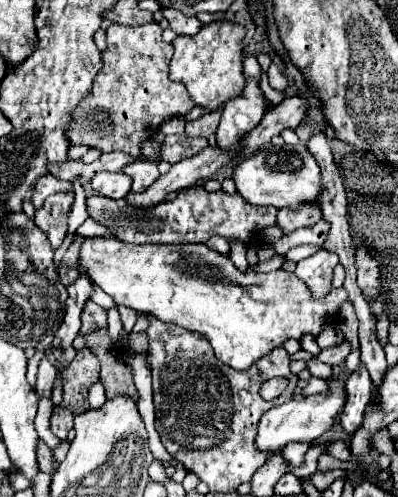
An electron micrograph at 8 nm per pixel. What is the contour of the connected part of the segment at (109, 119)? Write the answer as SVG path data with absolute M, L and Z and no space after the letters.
M152 21L148 25L138 25L138 27L112 23L106 29L106 51L102 53L102 59L104 59L104 67L96 75L92 91L88 93L88 97L84 97L84 101L80 101L80 105L76 105L76 109L72 113L72 125L68 125L70 145L94 147L100 153L122 151L122 153L136 157L140 151L140 143L150 139L168 117L186 115L194 107L184 85L172 81L168 77L172 45L162 41L162 29L158 23Z

